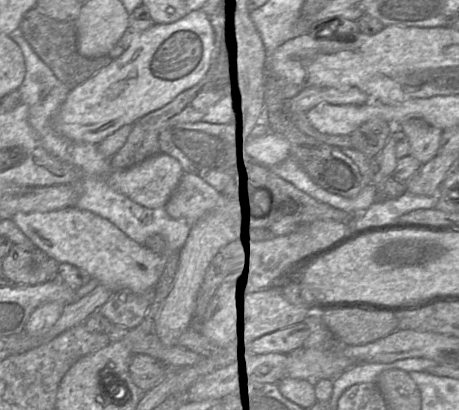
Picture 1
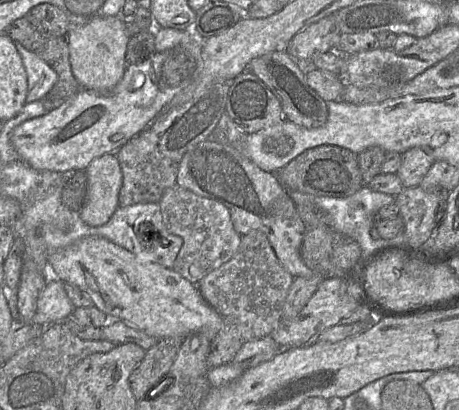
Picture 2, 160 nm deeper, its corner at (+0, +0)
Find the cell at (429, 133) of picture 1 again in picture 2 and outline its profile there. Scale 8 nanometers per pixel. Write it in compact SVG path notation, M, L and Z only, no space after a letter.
M411 148L402 154L401 165L396 172L405 189L419 186L434 159L421 148Z

